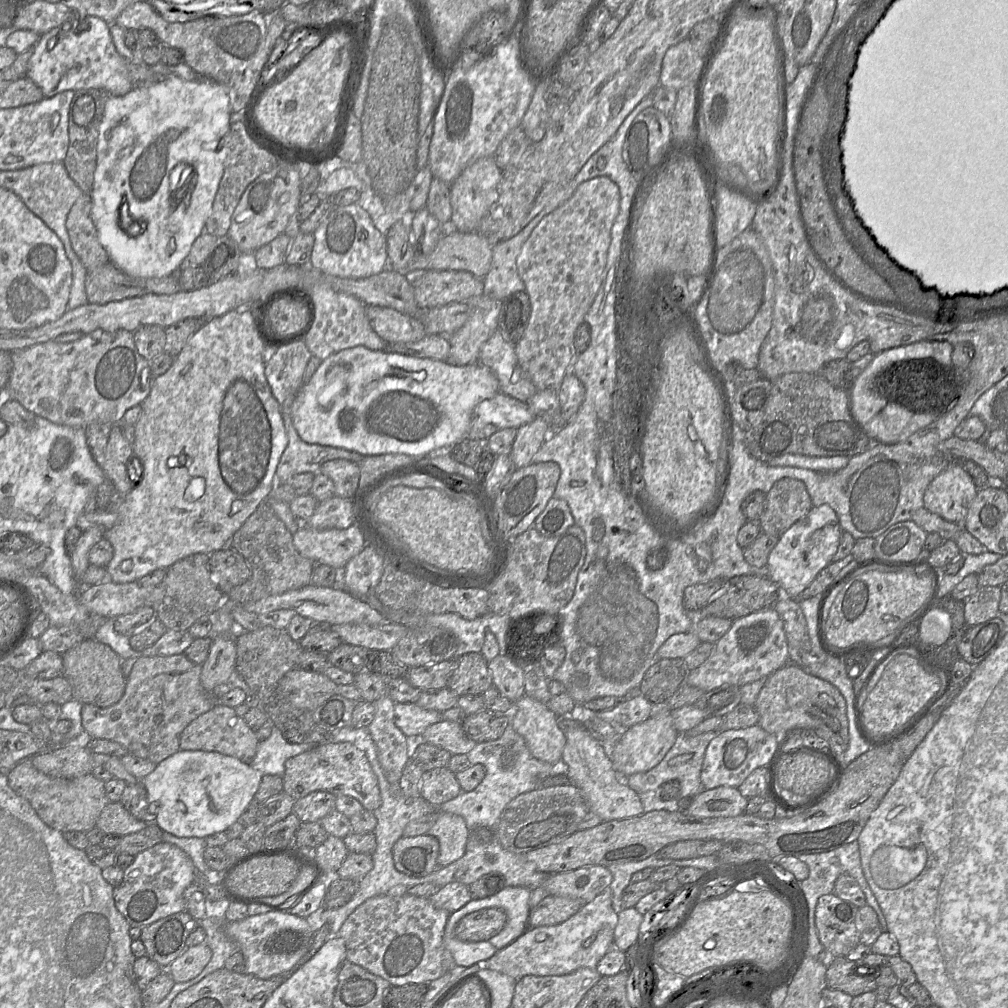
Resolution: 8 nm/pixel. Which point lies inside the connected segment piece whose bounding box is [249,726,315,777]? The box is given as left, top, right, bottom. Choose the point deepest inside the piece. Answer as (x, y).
(271, 754)

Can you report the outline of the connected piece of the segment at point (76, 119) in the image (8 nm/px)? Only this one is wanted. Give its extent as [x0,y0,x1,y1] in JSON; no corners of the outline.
[62,88,112,193]

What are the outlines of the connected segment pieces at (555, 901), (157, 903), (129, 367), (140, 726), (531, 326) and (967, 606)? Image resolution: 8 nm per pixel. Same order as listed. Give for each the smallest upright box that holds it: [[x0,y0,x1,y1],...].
[[530,895,583,929],[114,843,196,928],[5,330,152,428],[82,654,246,764],[515,176,620,390],[964,586,1001,626]]

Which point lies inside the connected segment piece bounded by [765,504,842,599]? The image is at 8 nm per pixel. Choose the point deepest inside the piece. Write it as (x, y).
(808, 546)

